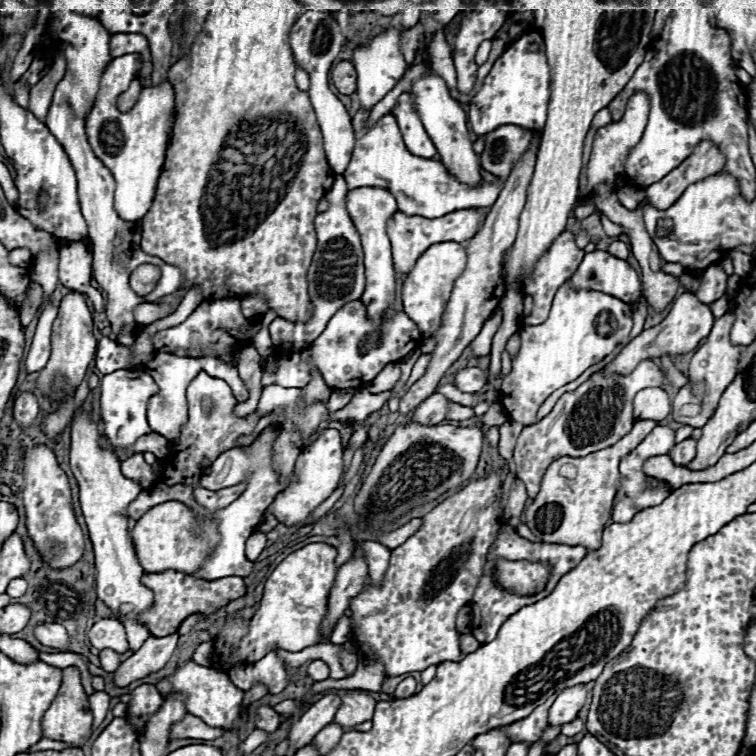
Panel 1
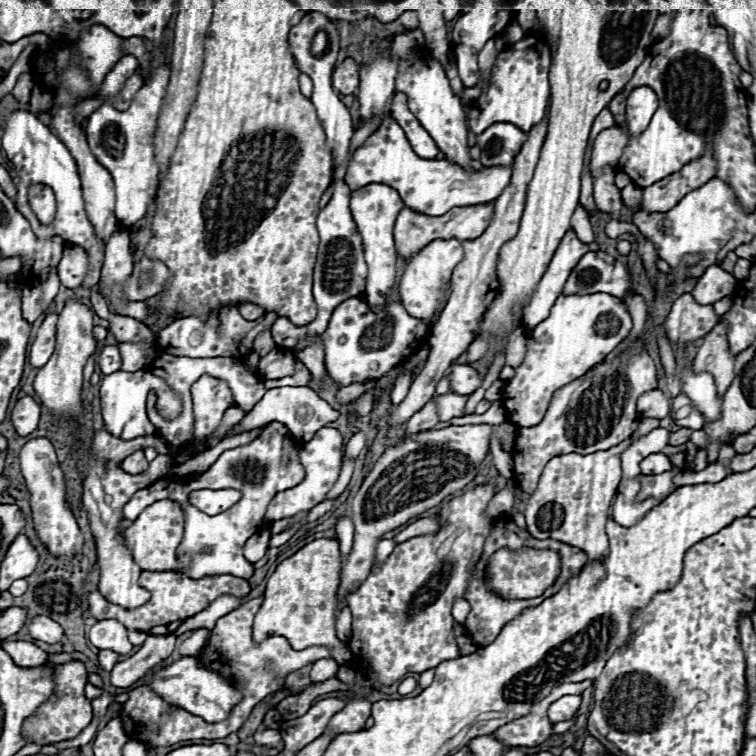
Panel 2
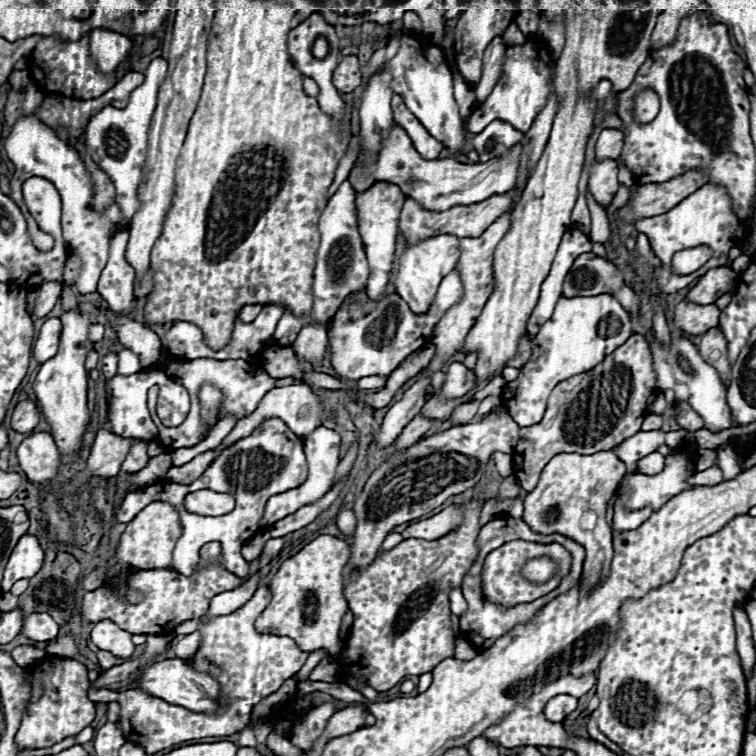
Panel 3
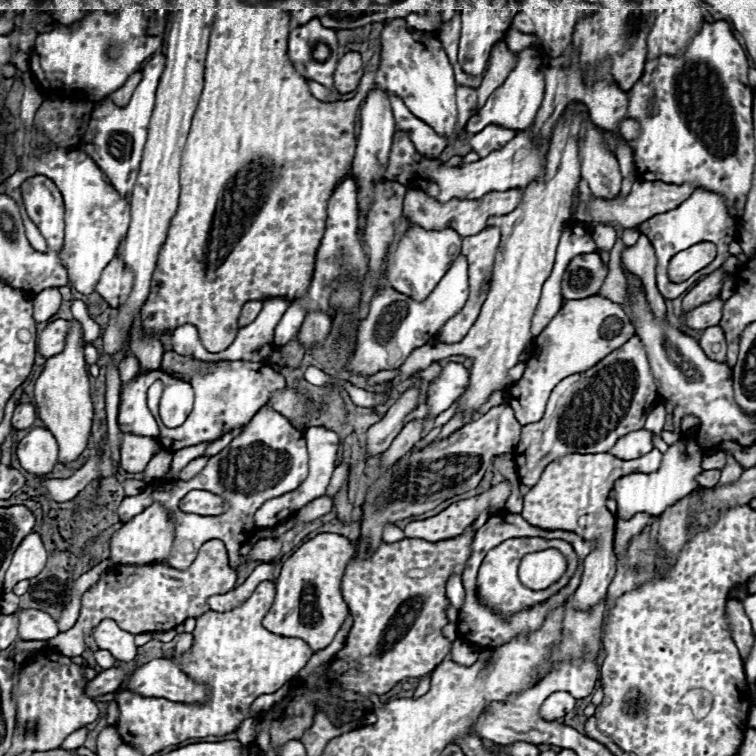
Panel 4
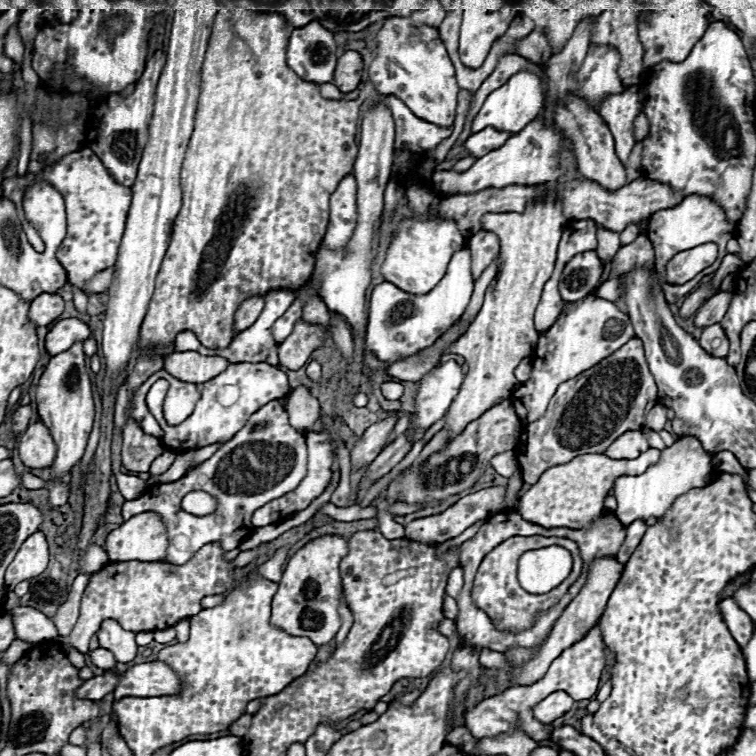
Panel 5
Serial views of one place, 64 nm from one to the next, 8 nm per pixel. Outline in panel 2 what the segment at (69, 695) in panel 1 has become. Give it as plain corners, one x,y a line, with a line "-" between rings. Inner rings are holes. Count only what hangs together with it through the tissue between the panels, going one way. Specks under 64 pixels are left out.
74,660
68,664
54,666
54,682
56,682
54,696
50,696
50,700
42,704
42,708
38,708
38,712
34,712
34,716
30,716
30,720
26,720
24,724
24,732
26,736
30,736
32,742
52,744
52,742
72,740
92,722
92,706
90,700
84,696
86,678
88,672
82,662

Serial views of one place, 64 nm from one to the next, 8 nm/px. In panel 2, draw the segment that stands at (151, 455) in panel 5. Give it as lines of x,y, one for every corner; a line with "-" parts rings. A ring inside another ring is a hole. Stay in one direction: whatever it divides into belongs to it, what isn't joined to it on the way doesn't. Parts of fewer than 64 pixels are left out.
138,450
138,452
134,452
132,456
124,458
122,464
120,464
120,468
122,468
124,472
128,472
128,474
144,474
144,472
148,470
148,462
146,462
146,458
144,458
144,452

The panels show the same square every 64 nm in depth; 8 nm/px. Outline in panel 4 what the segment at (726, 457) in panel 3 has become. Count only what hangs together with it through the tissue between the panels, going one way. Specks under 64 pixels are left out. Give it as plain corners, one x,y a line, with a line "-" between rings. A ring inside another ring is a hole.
724,452
724,454
726,454
726,466
722,468
722,478
720,478
718,486
722,486
722,484
730,484
730,482
738,480
738,476
744,472
744,468
734,460
732,452

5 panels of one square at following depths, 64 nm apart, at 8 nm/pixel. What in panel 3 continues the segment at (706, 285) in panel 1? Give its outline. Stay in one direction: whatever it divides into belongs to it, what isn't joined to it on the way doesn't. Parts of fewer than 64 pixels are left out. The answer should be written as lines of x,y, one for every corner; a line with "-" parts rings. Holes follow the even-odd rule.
710,268
698,284
688,292
688,300
694,304
710,304
716,302
726,292
732,292
738,284
738,274
734,274
730,268

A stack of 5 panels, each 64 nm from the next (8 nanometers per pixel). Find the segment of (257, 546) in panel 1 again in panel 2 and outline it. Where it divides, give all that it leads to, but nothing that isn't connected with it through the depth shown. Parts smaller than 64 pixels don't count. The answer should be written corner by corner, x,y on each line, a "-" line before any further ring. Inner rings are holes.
266,528
260,530
260,532
256,532
256,534
248,540
248,544
244,546
244,556
246,556
246,560
258,562
258,560
266,554
268,540
270,540
270,532
268,532

